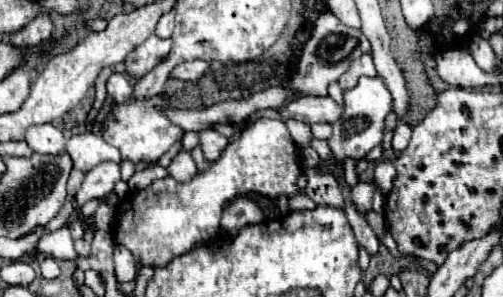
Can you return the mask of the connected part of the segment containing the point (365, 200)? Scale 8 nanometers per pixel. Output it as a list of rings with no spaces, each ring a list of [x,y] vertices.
[[[359,181],[355,187],[351,187],[349,191],[349,199],[353,201],[355,209],[365,215],[371,211],[371,203],[373,203],[373,187],[367,181]]]

